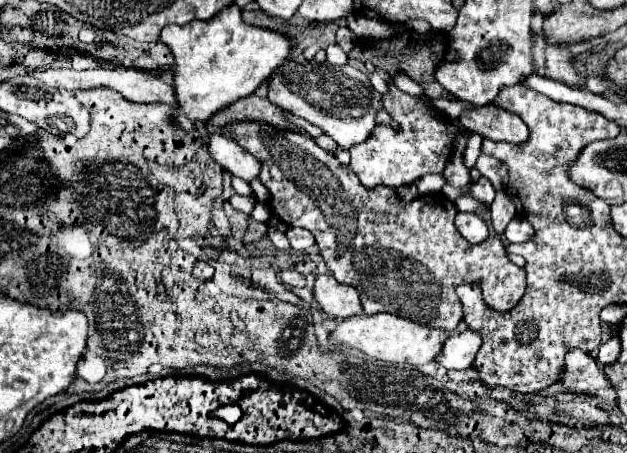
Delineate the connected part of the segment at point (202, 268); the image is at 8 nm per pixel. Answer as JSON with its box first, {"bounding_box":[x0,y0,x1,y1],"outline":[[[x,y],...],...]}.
{"bounding_box":[193,260,215,280],"outline":[[[199,260],[199,262],[195,264],[195,268],[193,268],[193,274],[195,274],[199,280],[209,280],[209,278],[215,274],[215,268],[213,268],[211,264]]]}

